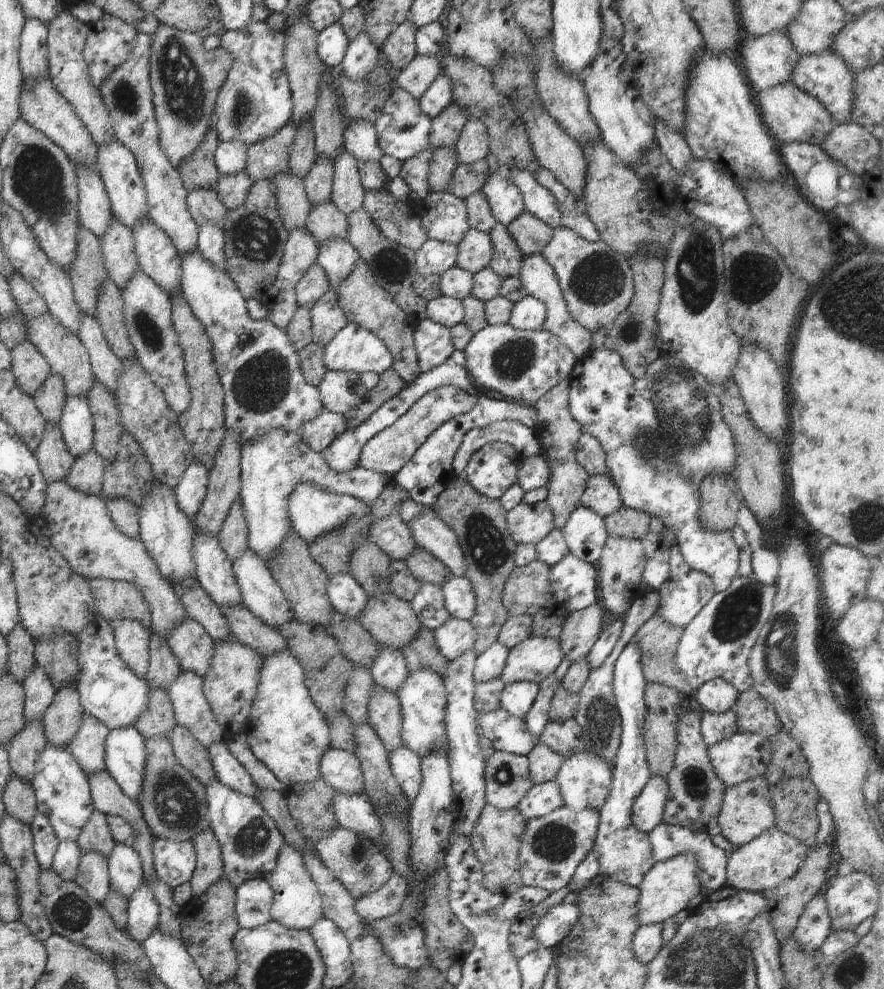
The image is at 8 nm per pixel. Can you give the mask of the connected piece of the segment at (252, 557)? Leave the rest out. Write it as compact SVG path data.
M246 549L239 559L232 561L232 564L243 604L252 612L253 616L267 624L269 628L272 627L276 630L294 620L291 604L271 575L271 570L259 556L256 556L250 549Z

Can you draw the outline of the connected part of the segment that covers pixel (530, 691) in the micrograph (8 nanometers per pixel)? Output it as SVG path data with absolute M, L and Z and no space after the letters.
M532 681L508 683L500 693L501 708L522 718L532 708L538 691L539 686Z

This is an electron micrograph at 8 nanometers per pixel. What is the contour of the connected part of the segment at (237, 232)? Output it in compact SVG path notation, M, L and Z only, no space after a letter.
M256 181L250 187L243 203L227 212L223 226L225 238L226 272L234 279L245 299L262 298L277 280L283 248L289 232L280 218L277 196L271 182Z

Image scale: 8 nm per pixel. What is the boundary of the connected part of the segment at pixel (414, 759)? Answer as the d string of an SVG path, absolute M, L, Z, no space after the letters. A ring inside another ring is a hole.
M400 747L389 754L392 774L408 801L419 795L422 782L421 756L408 747Z

